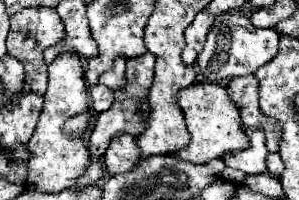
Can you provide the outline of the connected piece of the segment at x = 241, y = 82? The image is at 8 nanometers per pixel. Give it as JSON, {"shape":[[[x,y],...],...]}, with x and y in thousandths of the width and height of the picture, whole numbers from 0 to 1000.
{"shape":[[[806,375],[779,385],[766,405],[766,475],[779,475],[779,505],[806,545],[806,595],[819,635],[873,645],[893,695],[893,745],[926,755],[926,665],[940,665],[940,635],[920,605],[900,605],[866,555],[866,415],[853,375]]]}

